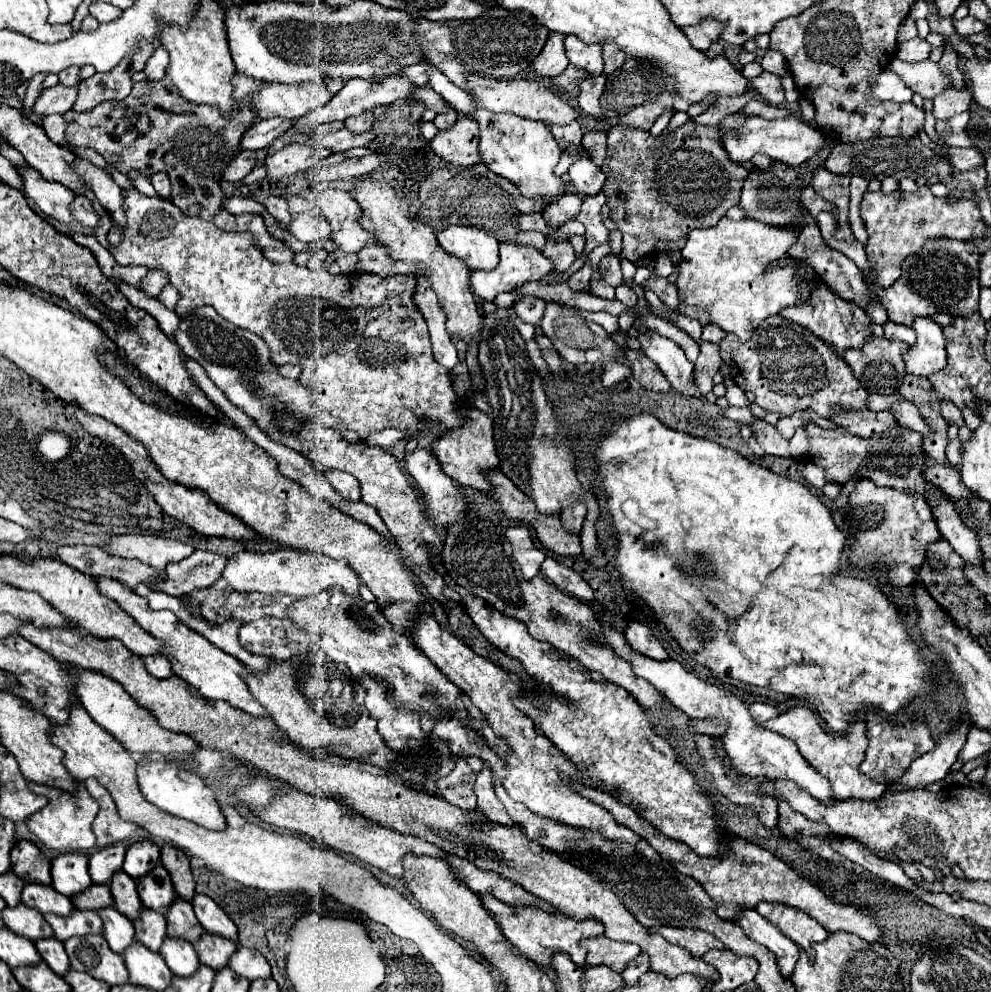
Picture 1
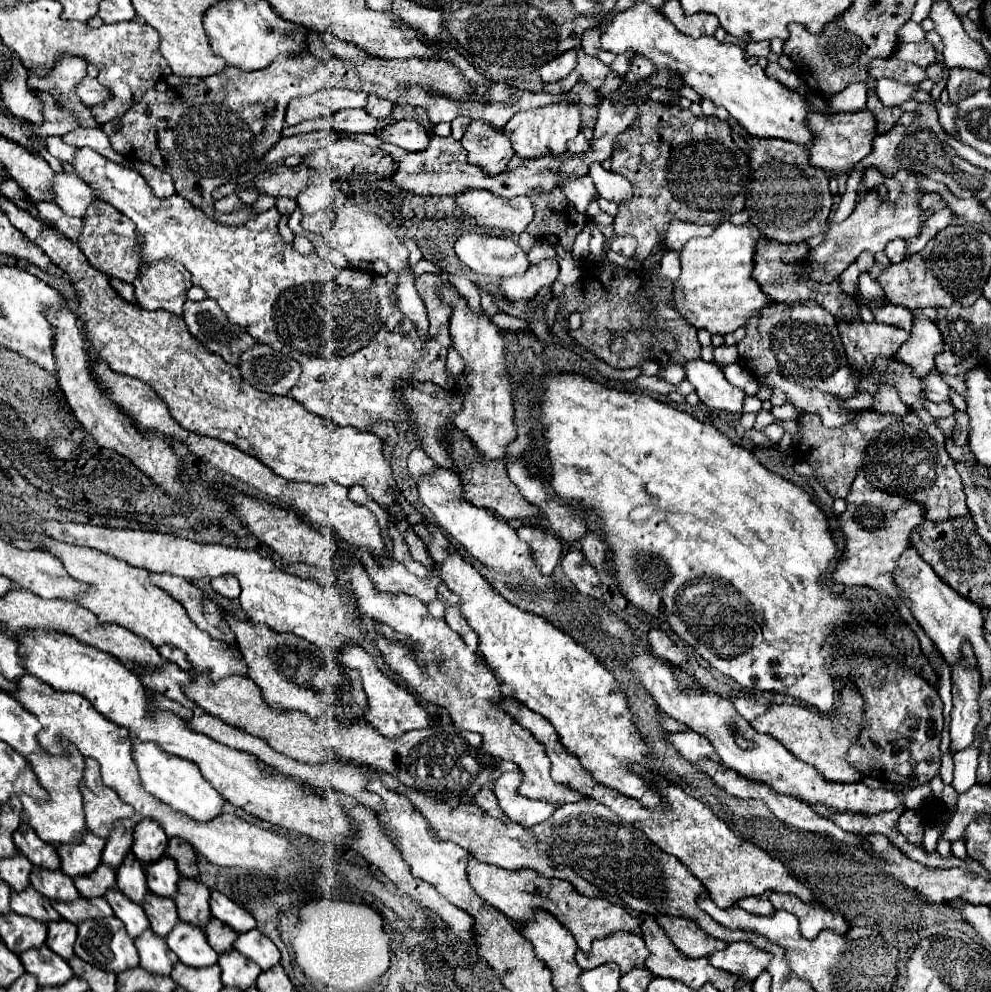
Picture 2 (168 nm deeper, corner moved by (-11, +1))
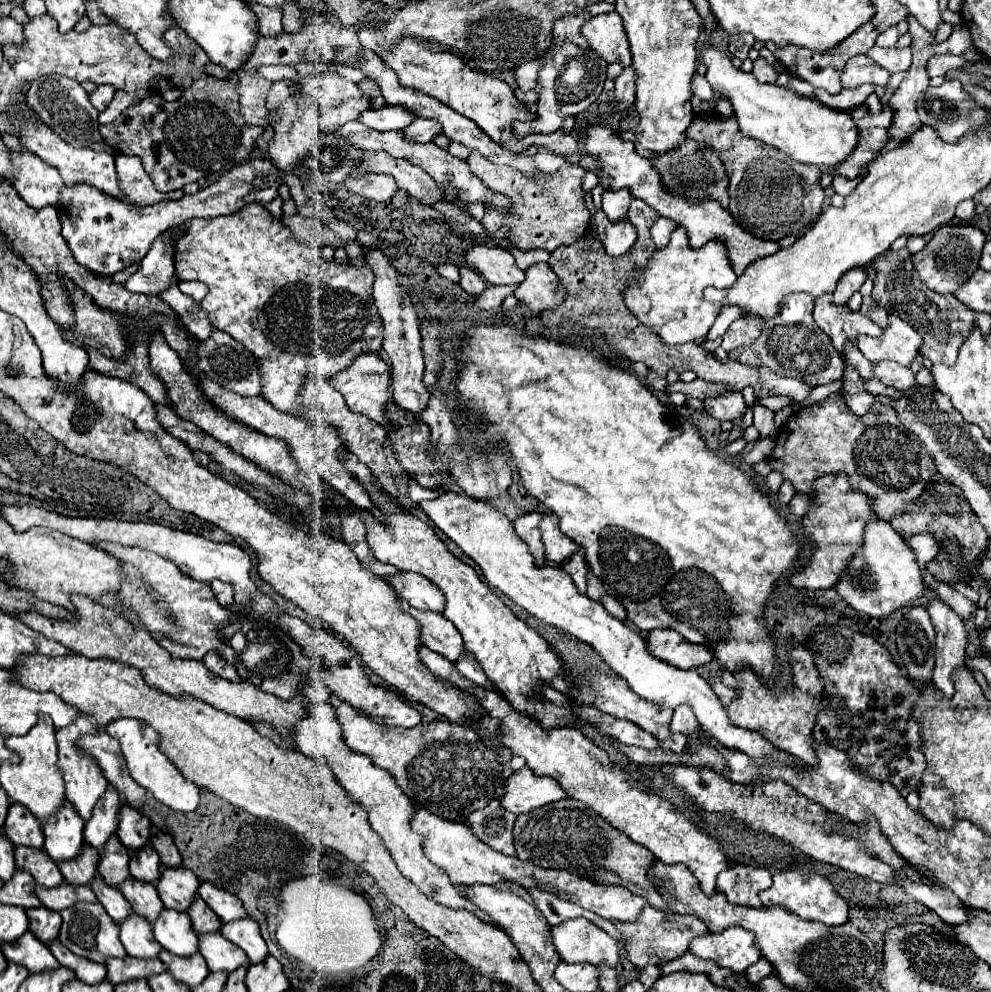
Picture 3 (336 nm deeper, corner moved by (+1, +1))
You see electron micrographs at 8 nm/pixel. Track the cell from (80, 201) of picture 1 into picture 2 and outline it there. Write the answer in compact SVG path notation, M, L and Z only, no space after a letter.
M70 173L54 175L54 191L58 193L58 205L66 215L84 217L90 203L96 201L92 187Z

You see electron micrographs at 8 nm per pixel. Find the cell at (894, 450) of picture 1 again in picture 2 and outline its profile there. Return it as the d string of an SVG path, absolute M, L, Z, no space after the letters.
M868 409L866 415L858 415L858 423L848 423L842 429L828 429L818 415L810 413L802 415L802 423L804 433L796 455L818 473L820 485L834 499L846 497L858 469L864 469L866 479L870 479L874 487L906 499L918 499L926 507L930 521L970 519L960 475L944 449L946 437L938 425L924 425L914 413L894 417L872 409Z

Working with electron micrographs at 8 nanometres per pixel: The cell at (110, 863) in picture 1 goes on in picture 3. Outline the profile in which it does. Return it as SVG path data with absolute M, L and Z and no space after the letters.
M108 785L102 799L98 799L98 803L94 805L92 817L84 825L84 841L100 851L106 839L118 827L118 811L120 811L120 795L112 785Z

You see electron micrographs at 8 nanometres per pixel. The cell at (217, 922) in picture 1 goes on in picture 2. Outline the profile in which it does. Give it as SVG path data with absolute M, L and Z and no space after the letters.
M218 891L210 895L210 911L214 919L232 927L236 933L244 933L256 927L256 921L250 917L250 913L246 913L242 907L238 907L236 903L232 903L226 895Z

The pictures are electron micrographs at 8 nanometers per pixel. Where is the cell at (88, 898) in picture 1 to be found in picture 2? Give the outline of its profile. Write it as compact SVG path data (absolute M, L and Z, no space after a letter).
M100 863L98 871L94 871L94 875L90 875L90 879L74 879L74 885L76 885L78 893L86 899L104 897L106 891L116 887L116 873L114 873L114 869Z

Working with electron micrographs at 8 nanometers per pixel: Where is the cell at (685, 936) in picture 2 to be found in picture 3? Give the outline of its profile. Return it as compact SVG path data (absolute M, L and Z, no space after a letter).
M652 905L642 907L638 919L634 923L614 923L618 931L624 935L626 941L626 953L632 955L632 961L636 967L646 967L646 965L662 965L672 959L678 959L688 951L688 945L694 937L708 933L706 925L694 917L694 915L680 915L680 913L666 913L660 909L654 909Z

